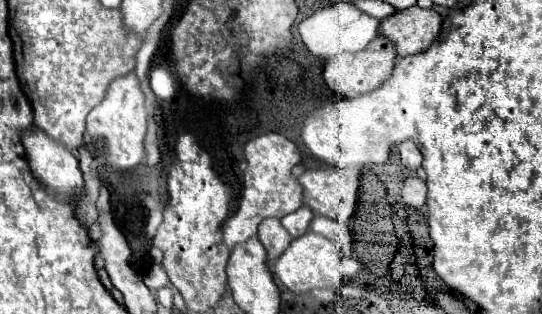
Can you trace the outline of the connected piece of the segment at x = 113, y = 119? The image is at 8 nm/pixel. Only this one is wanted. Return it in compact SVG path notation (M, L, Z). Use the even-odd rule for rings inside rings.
M126 73L116 77L106 91L106 99L90 111L86 121L86 135L84 147L96 155L104 155L104 161L120 171L128 171L140 165L144 157L144 135L148 125L148 111L146 111L146 97L140 89L140 81L134 73Z

